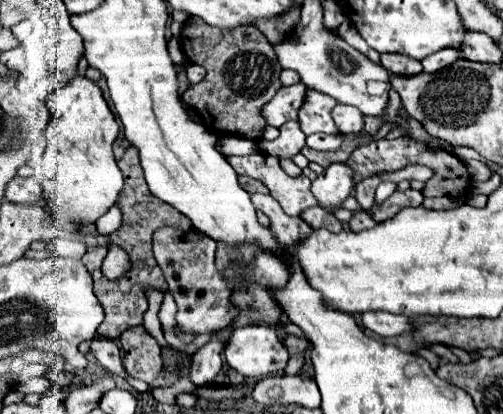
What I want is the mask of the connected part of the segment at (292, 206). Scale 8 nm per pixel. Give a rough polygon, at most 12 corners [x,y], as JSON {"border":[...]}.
{"border":[[227,156],[237,174],[251,176],[289,216],[317,200],[309,178],[287,176],[277,158]]}

